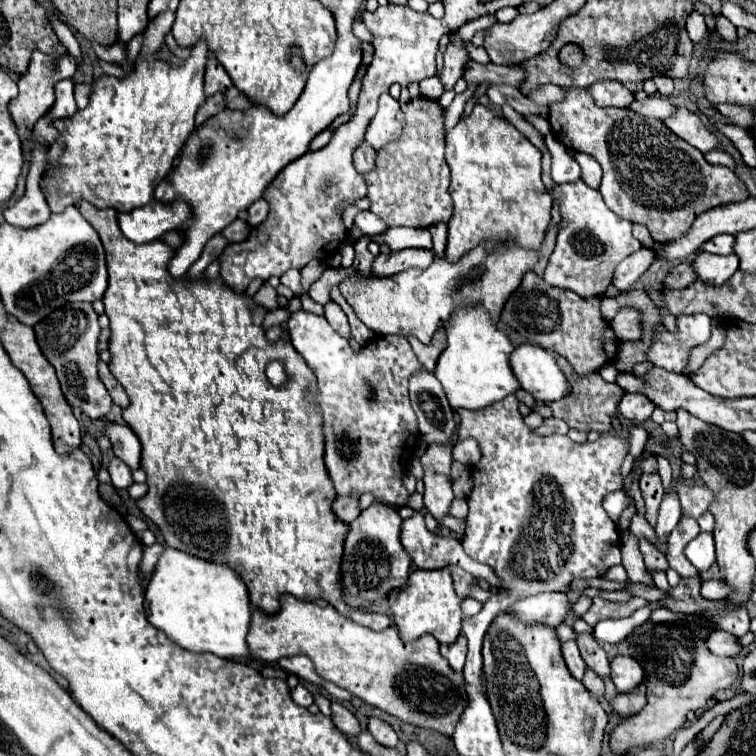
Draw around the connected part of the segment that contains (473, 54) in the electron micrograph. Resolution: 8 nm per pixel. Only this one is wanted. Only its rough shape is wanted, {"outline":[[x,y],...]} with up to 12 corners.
{"outline":[[467,41],[466,50],[473,61],[483,65],[490,58],[483,47]]}

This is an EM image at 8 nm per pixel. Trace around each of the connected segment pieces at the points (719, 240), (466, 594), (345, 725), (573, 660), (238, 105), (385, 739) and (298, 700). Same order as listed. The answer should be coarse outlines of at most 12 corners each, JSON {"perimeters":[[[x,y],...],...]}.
{"perimeters":[[[719,234],[703,242],[701,250],[711,254],[731,254],[733,236]],[[449,566],[459,598],[487,602],[491,592],[459,566]],[[339,702],[331,720],[347,736],[361,732],[357,718]],[[575,642],[563,644],[569,672],[581,680],[587,664]],[[237,88],[225,92],[229,110],[247,110],[253,106]],[[369,718],[367,730],[379,744],[393,748],[397,734],[387,722]],[[301,684],[291,690],[291,698],[299,706],[311,706],[313,696]]]}

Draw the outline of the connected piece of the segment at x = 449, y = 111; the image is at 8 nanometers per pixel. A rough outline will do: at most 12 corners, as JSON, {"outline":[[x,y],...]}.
{"outline":[[477,84],[467,86],[445,108],[445,130],[459,122]]}

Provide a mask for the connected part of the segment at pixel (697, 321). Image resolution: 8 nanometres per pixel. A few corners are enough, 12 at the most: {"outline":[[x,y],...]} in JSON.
{"outline":[[707,314],[677,316],[653,328],[647,362],[681,374],[689,350],[709,340]]}

